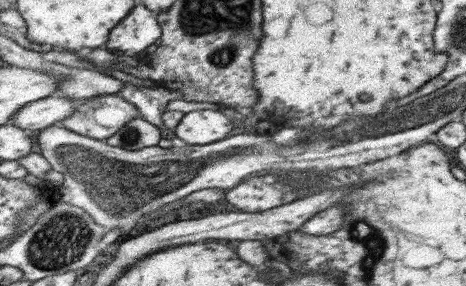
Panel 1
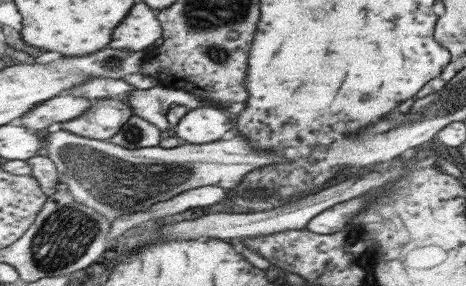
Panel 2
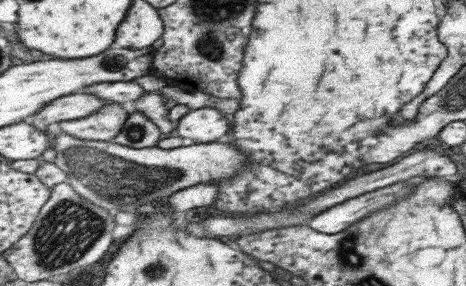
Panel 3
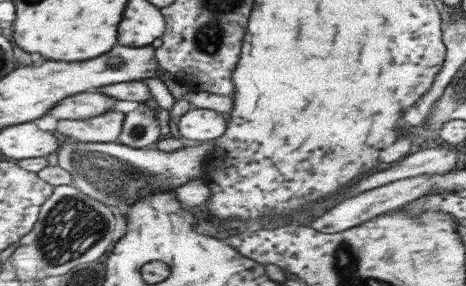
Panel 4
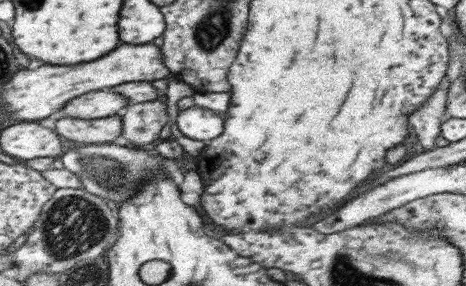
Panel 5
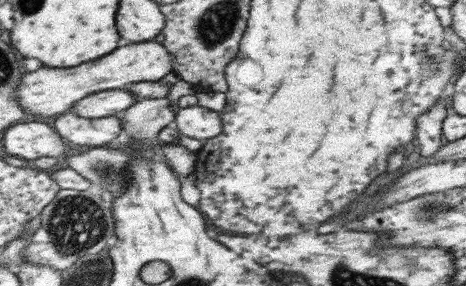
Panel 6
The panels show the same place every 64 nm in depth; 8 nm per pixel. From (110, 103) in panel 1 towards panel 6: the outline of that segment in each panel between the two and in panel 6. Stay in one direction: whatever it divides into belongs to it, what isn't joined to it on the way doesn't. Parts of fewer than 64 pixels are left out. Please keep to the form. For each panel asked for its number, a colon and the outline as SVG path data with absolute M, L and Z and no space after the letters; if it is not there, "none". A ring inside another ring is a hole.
2: M93 100L93 104L77 118L61 122L61 130L87 140L109 142L121 126L133 116L133 108L127 102L117 100Z
3: M115 102L103 104L97 112L79 118L57 122L63 134L75 136L77 140L93 140L93 142L113 142L113 138L121 132L129 114Z
4: M107 110L105 114L87 118L87 120L59 120L55 122L55 130L69 140L81 144L113 144L117 142L123 128L125 114Z
5: M65 116L55 122L55 132L73 144L113 144L121 134L121 116L79 120Z
6: M63 112L63 116L59 116L53 122L53 128L61 138L65 138L75 146L99 148L117 138L121 130L121 120L117 120L115 116L81 118L81 116Z

